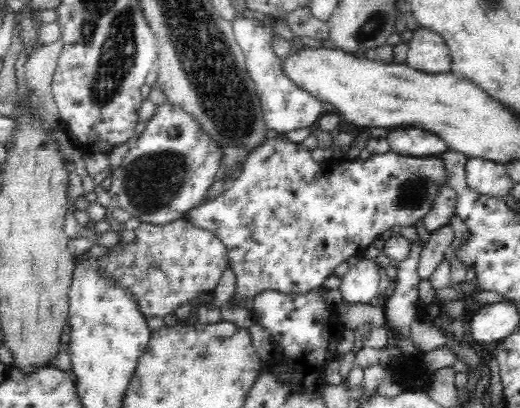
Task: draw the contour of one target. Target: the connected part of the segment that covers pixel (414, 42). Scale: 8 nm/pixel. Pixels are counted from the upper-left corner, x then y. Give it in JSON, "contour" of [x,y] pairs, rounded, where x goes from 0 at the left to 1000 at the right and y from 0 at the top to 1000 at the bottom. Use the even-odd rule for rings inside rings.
{"contour":[[[823,69],[792,76],[779,157],[810,176],[852,181],[867,174],[867,130],[856,96]]]}

